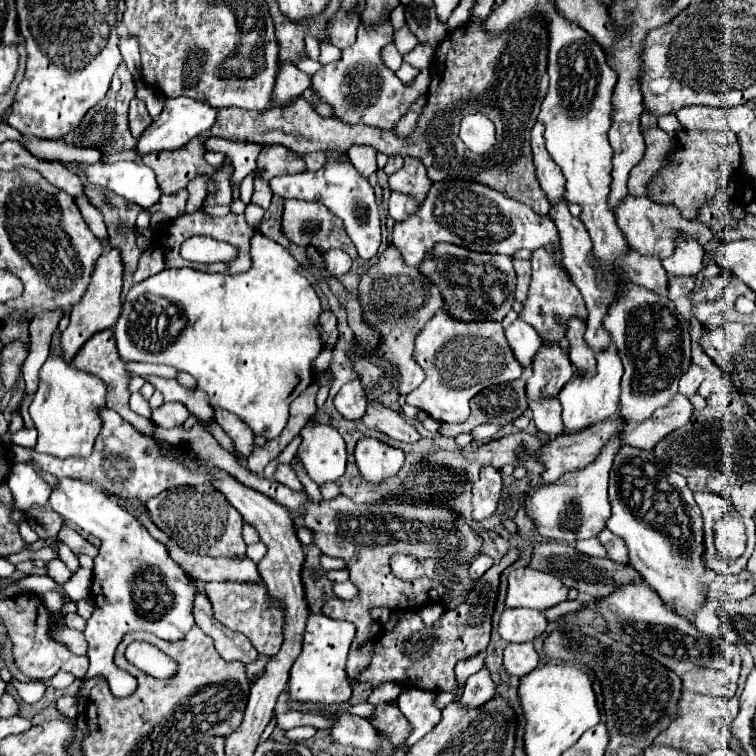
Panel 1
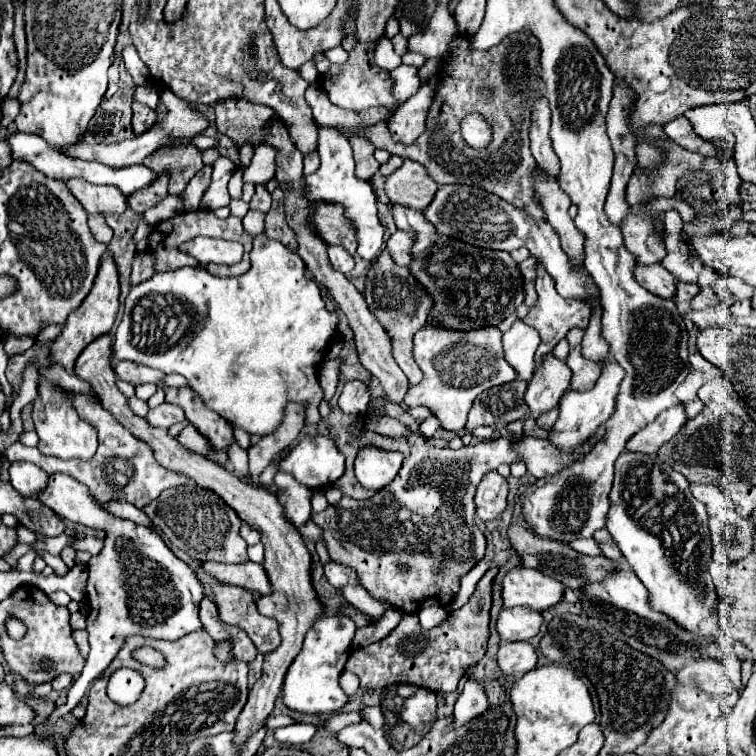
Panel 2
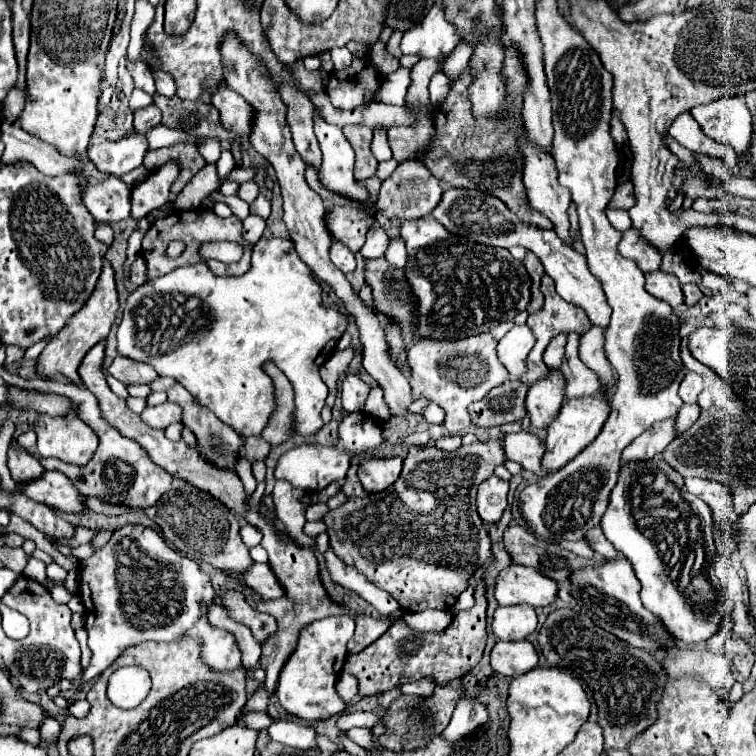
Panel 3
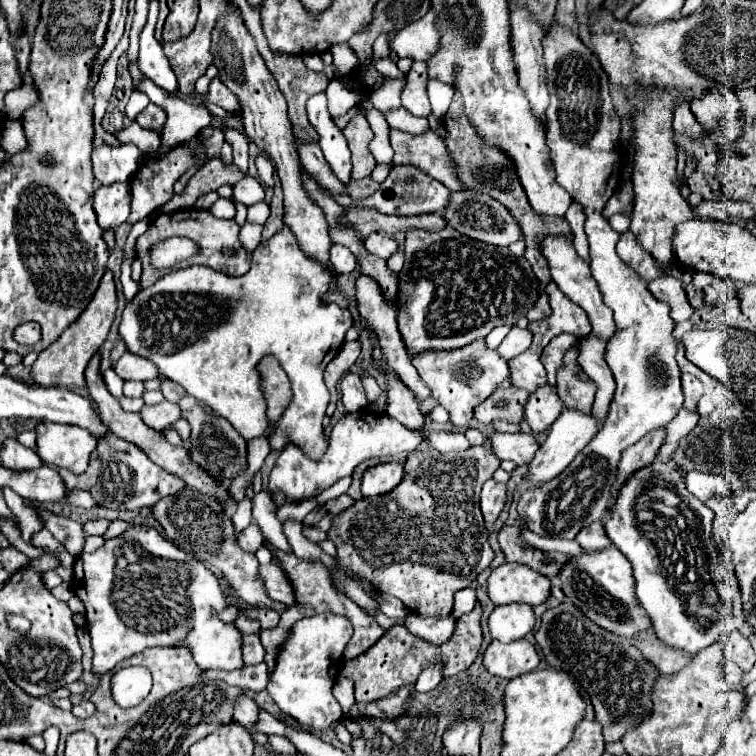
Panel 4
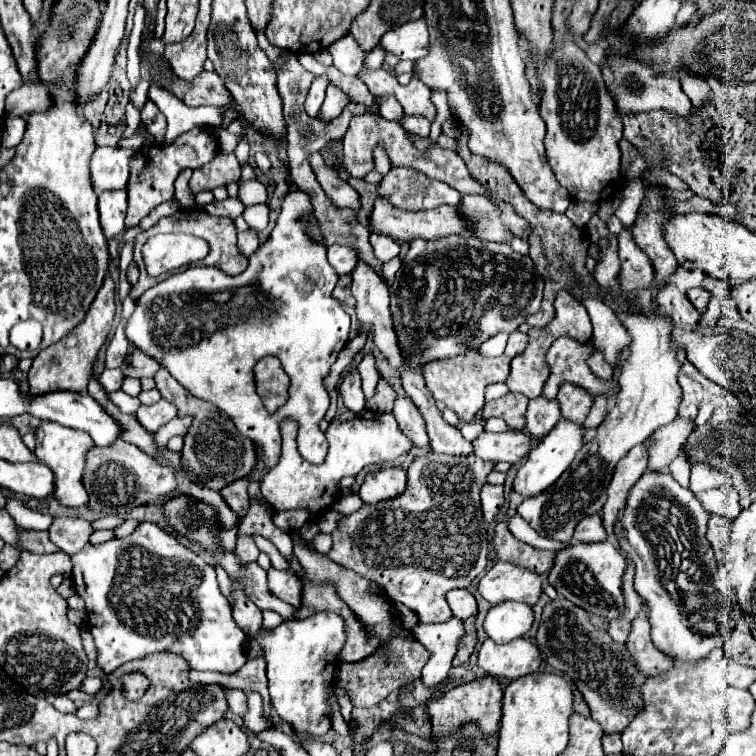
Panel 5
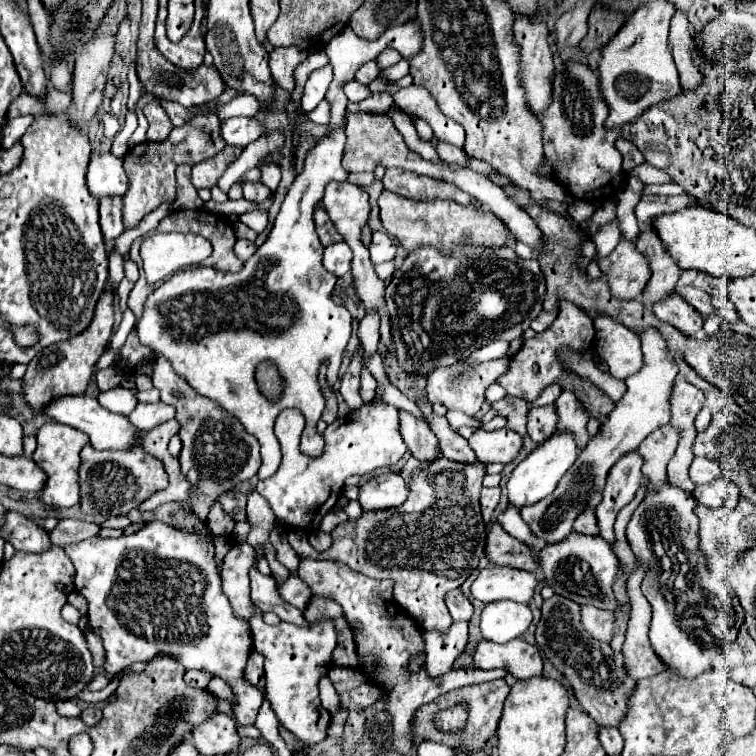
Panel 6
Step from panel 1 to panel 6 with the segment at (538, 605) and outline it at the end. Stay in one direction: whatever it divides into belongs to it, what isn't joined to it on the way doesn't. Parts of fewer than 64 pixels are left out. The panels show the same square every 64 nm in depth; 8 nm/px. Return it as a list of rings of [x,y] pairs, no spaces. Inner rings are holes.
[[[492,564],[480,570],[478,578],[472,584],[472,596],[486,604],[498,600],[514,600],[528,604],[534,596],[536,584],[538,578],[532,572]]]

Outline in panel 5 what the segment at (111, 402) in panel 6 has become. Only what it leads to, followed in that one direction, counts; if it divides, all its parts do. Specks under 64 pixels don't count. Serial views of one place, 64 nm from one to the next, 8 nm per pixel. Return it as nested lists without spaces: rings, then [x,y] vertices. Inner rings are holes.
[[[122,390],[120,392],[114,392],[114,394],[108,394],[110,400],[126,414],[136,414],[136,410],[140,408],[140,400],[138,398],[132,398],[128,394],[124,394]]]

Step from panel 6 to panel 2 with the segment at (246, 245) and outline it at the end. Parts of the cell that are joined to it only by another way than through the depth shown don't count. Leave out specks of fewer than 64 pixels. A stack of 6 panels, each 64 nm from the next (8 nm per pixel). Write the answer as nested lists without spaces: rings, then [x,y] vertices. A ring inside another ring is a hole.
[[[250,210],[246,216],[244,216],[244,228],[256,236],[264,230],[264,214],[262,212],[256,212],[256,210]]]

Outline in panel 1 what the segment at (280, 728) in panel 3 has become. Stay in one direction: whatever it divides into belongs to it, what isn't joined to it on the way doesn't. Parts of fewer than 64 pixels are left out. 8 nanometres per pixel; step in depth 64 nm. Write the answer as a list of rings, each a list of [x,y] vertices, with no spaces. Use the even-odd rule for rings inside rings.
[[[300,726],[285,732],[285,737],[293,742],[306,742],[308,738],[312,738],[316,734],[317,729],[311,726]]]

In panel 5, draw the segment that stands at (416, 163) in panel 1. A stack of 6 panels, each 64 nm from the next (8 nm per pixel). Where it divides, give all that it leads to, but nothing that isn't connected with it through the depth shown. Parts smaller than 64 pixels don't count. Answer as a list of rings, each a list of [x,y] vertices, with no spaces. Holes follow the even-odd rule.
[[[390,168],[376,192],[378,200],[388,200],[400,210],[432,210],[438,206],[456,206],[460,194],[448,184],[428,178],[412,168]]]

